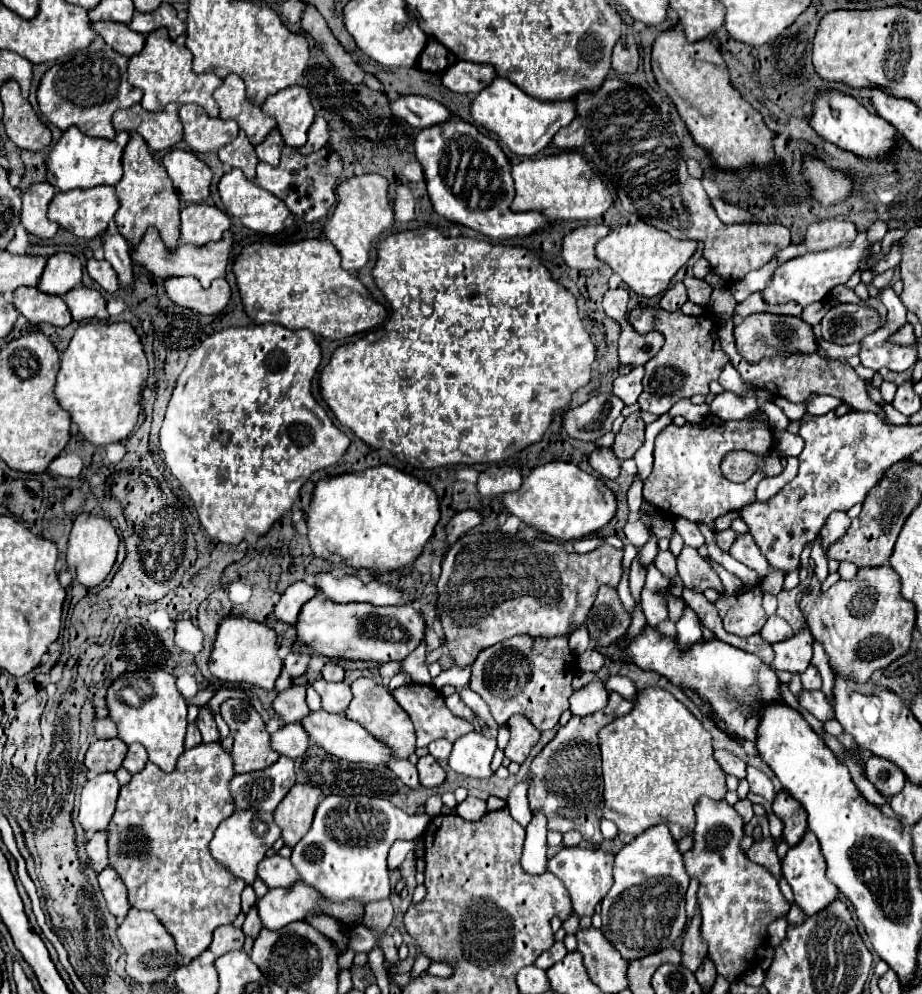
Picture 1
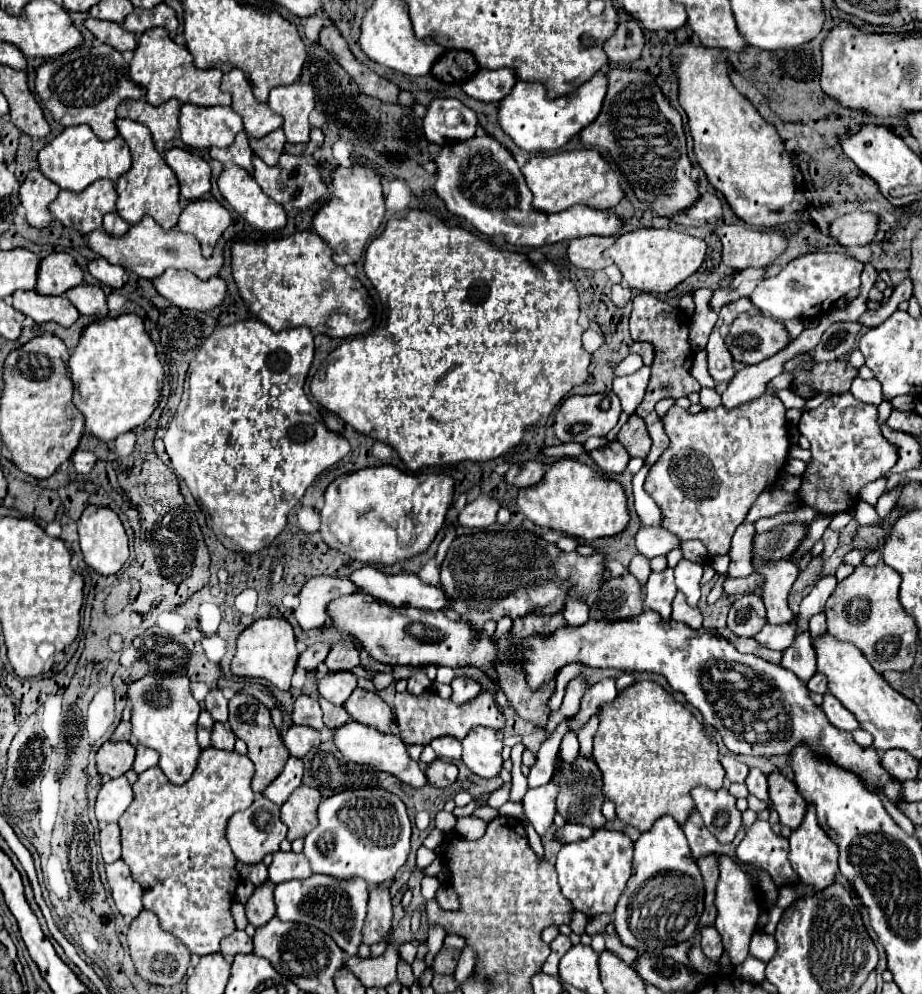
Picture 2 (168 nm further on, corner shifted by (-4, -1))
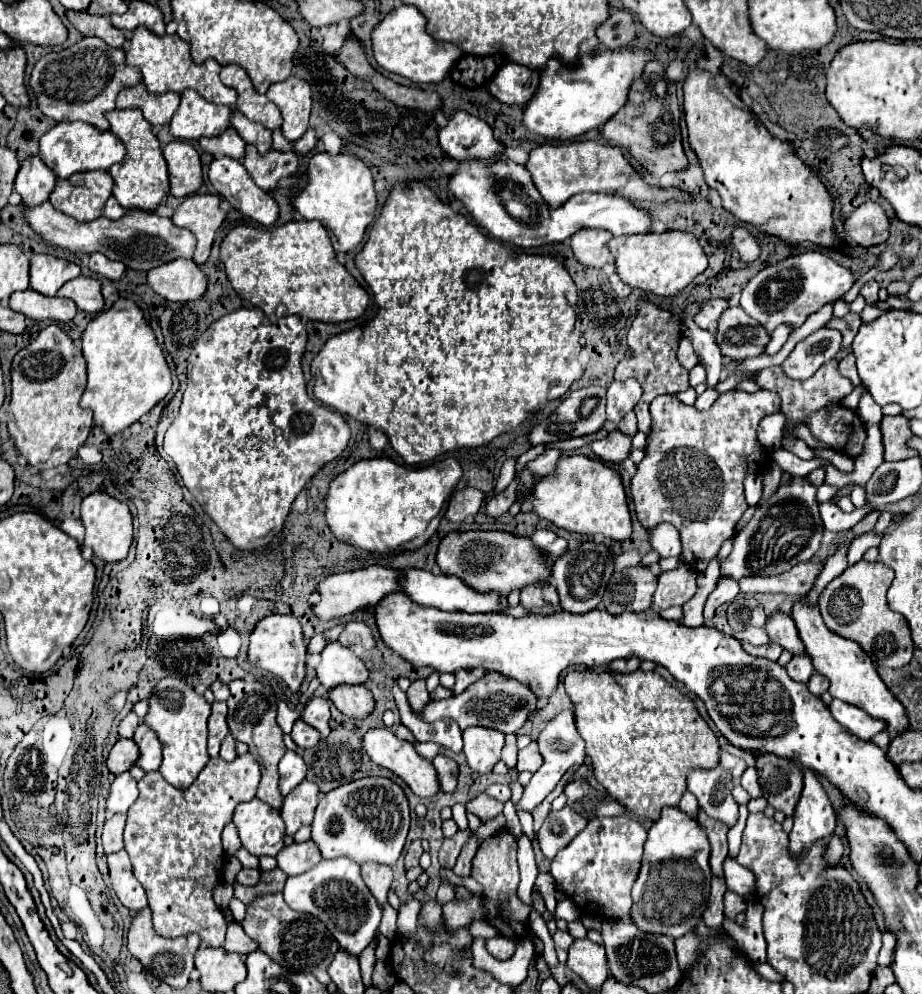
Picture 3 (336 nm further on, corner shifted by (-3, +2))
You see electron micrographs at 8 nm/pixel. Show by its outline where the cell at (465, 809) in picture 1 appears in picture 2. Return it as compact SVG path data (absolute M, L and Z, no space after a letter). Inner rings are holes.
M461 817L457 819L457 831L463 839L479 839L485 833L487 823L479 817Z

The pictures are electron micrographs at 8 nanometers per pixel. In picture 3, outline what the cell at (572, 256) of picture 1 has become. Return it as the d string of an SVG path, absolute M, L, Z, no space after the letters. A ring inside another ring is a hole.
M580 230L570 238L570 248L580 264L602 268L606 262L612 262L612 254L606 248L610 238L612 234L604 230Z

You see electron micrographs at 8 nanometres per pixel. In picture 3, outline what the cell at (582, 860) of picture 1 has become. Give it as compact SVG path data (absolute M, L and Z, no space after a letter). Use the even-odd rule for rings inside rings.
M628 816L596 818L568 844L550 866L560 890L586 912L598 912L604 918L626 918L632 906L630 888L640 870L646 828Z

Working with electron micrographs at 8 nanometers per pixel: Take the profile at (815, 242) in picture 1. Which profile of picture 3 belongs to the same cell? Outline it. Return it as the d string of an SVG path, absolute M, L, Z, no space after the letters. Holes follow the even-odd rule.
M864 202L846 220L844 232L860 246L874 246L888 238L888 216L876 202Z

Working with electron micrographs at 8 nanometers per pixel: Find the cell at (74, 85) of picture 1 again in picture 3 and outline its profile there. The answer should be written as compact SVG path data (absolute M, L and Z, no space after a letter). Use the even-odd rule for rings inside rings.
M82 38L70 48L40 58L32 70L30 88L48 118L56 122L82 120L104 132L110 128L104 114L116 108L116 96L126 86L126 70L124 50L110 48L100 38Z

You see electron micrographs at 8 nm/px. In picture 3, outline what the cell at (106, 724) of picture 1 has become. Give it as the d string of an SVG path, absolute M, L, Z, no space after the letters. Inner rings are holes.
M130 712L130 714L118 724L118 736L120 736L120 738L132 738L132 736L134 736L134 730L138 728L138 722L140 722L140 718L138 718L134 712Z

